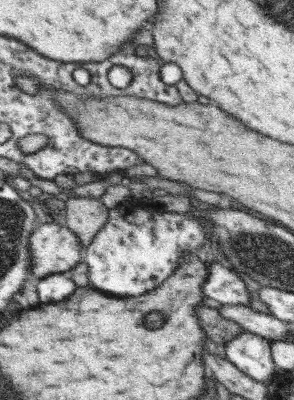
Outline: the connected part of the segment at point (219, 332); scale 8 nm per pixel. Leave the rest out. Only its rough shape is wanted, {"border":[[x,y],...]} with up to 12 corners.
{"border":[[196,307],[203,333],[214,343],[244,332],[244,328],[224,318],[215,308]]}

